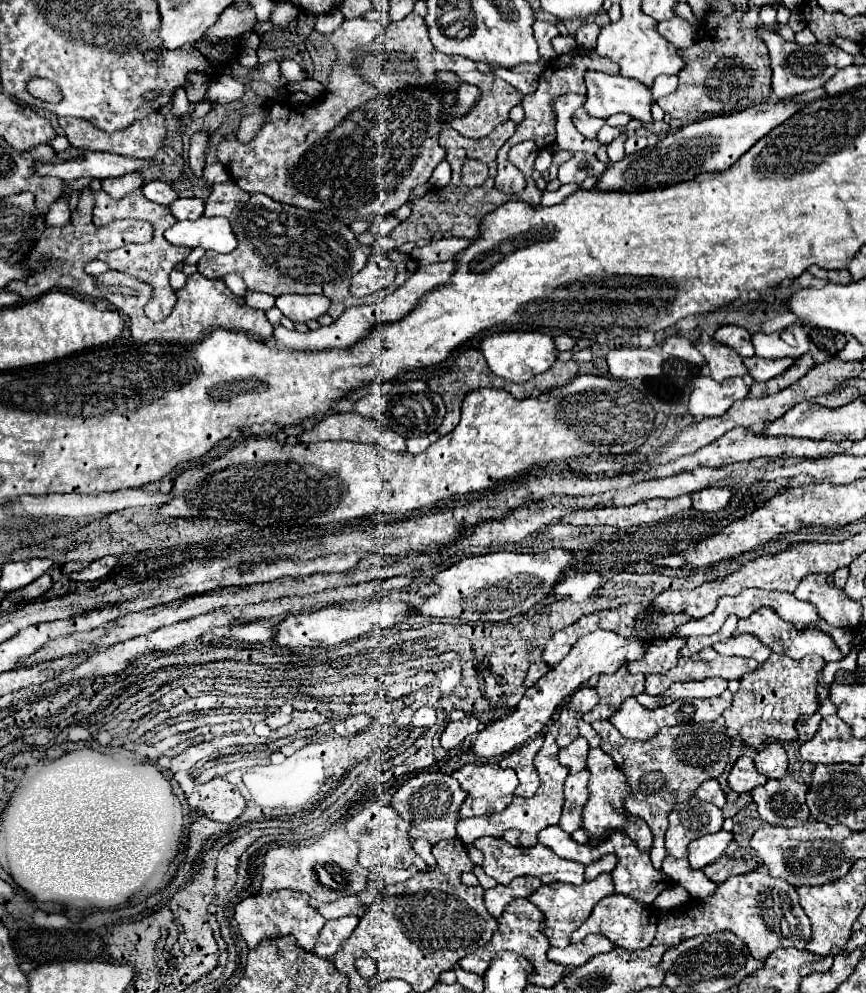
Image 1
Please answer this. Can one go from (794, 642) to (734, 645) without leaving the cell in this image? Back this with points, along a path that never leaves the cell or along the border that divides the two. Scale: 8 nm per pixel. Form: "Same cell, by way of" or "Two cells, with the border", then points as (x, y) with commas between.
Two cells, with the border (734, 634), (751, 634), (752, 636), (755, 636), (763, 645), (765, 645), (766, 648), (769, 648), (770, 652), (772, 653)

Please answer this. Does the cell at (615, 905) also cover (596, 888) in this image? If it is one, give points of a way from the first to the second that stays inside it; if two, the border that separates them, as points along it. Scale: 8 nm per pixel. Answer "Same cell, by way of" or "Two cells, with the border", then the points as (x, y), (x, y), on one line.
Two cells, with the border (571, 943), (571, 933), (579, 929), (589, 918), (595, 905), (601, 899), (610, 897), (615, 893)

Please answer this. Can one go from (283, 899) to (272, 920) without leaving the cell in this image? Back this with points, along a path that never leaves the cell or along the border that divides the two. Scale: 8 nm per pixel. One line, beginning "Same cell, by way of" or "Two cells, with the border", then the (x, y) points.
Same cell, by way of (290, 912)

